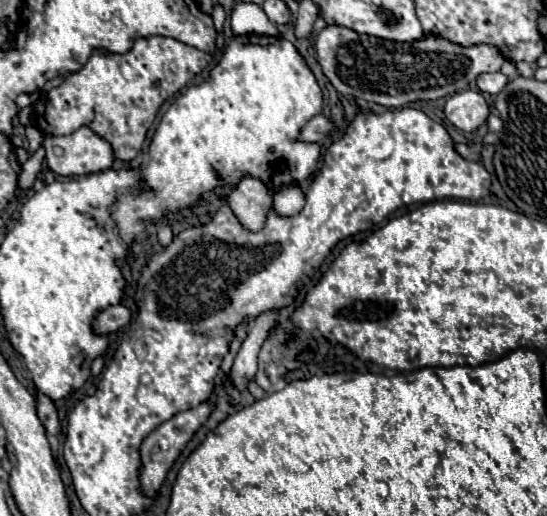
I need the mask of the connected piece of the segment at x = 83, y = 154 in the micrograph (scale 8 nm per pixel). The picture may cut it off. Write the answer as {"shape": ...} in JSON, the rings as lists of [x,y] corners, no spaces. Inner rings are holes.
{"shape":[[[81,127],[67,137],[47,135],[43,147],[49,169],[57,175],[97,173],[109,169],[115,161],[113,147],[89,127]]]}

